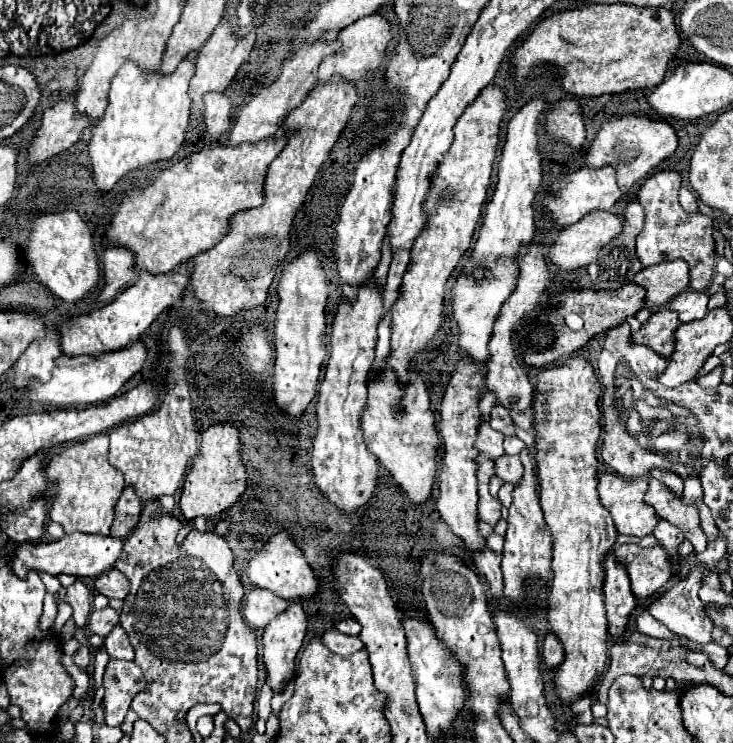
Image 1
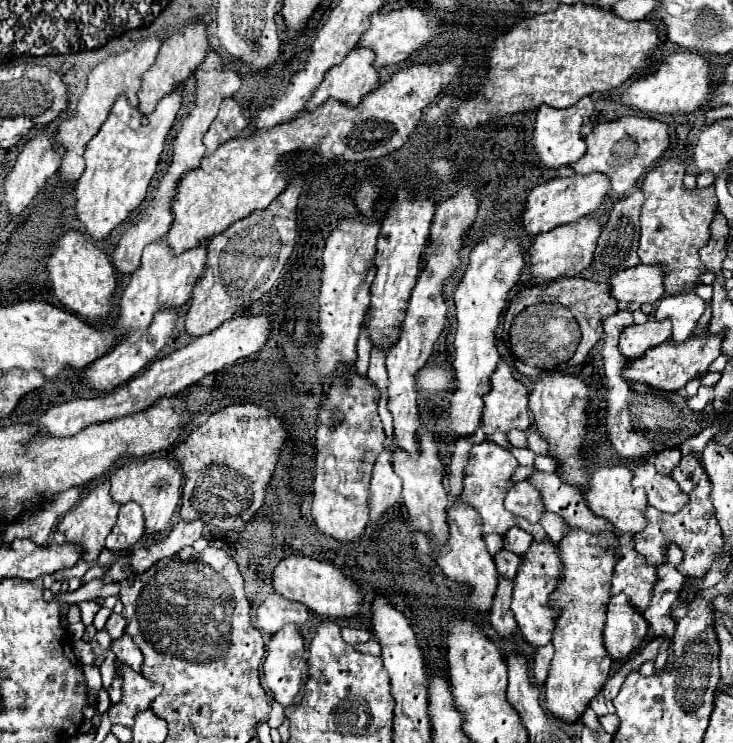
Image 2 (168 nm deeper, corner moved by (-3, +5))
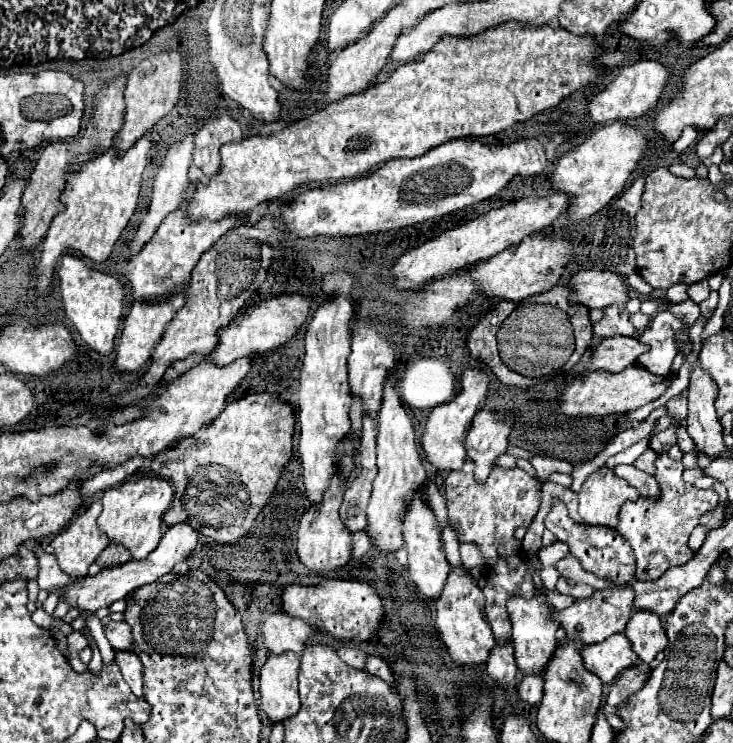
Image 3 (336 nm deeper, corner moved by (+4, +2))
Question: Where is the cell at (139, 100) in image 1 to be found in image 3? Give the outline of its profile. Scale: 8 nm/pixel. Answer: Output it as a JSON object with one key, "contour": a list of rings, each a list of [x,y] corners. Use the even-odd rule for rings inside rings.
{"contour":[[[149,135],[137,141],[123,157],[117,157],[113,149],[85,163],[81,171],[67,175],[67,191],[61,195],[61,203],[65,211],[55,215],[47,237],[43,241],[41,259],[37,263],[37,293],[47,297],[53,289],[53,271],[59,255],[83,255],[93,263],[103,263],[109,259],[117,239],[127,227],[131,215],[135,213],[139,191],[141,191],[141,175],[147,165],[147,153],[151,149]]]}

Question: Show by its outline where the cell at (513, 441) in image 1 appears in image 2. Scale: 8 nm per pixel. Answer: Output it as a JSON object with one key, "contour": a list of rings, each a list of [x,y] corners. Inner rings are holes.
{"contour":[[[512,448],[510,452],[516,456],[518,464],[522,464],[522,466],[534,466],[534,456],[536,454],[530,448]]]}

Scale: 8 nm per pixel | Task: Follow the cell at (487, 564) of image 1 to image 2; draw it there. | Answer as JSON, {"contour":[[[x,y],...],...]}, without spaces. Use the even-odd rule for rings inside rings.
{"contour":[[[498,576],[498,586],[494,592],[488,618],[490,618],[490,624],[496,628],[496,632],[504,638],[516,632],[516,620],[510,610],[510,600],[512,600],[512,580],[508,580],[506,576]]]}

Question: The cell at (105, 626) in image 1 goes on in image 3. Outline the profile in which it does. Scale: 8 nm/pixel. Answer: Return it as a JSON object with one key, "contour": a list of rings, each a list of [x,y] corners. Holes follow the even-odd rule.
{"contour":[[[111,621],[105,627],[105,635],[111,643],[111,647],[115,651],[133,651],[133,635],[131,635],[131,627],[123,621],[123,623],[115,623]]]}

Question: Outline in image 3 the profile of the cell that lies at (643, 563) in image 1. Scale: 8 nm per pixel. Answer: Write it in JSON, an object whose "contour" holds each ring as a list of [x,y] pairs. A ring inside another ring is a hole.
{"contour":[[[609,583],[609,589],[597,591],[589,599],[577,599],[571,607],[563,611],[553,611],[551,619],[555,619],[565,629],[567,639],[581,641],[583,645],[601,643],[603,639],[615,633],[623,633],[623,627],[627,625],[627,619],[631,617],[633,611],[633,597],[635,597],[633,587],[615,587],[613,583]]]}

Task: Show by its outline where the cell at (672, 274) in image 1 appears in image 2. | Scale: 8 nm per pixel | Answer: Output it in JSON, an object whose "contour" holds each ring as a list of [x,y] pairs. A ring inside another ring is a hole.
{"contour":[[[638,264],[610,278],[610,292],[616,300],[656,304],[664,296],[666,270],[660,264]]]}

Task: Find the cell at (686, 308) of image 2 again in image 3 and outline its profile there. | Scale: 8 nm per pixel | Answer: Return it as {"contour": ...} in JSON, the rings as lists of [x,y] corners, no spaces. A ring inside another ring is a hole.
{"contour":[[[659,311],[649,323],[649,329],[645,329],[641,337],[637,337],[643,345],[649,345],[649,351],[639,355],[635,365],[651,371],[653,375],[667,375],[677,355],[673,339],[675,331],[687,331],[687,327],[669,311]]]}

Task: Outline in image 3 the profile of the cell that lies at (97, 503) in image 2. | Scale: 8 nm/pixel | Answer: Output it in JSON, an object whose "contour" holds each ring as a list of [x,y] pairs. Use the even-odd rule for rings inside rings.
{"contour":[[[95,501],[85,513],[81,513],[73,523],[57,533],[51,541],[53,555],[63,573],[69,577],[85,577],[89,567],[109,545],[107,535],[99,531],[97,517],[101,513],[101,501]]]}

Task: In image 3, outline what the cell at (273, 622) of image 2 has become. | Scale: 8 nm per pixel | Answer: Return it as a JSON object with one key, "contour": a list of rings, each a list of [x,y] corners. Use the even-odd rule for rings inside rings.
{"contour":[[[285,613],[269,615],[269,619],[263,625],[265,647],[273,655],[283,655],[287,651],[293,651],[297,657],[301,657],[311,635],[313,635],[311,625],[303,623],[301,619],[291,619]]]}

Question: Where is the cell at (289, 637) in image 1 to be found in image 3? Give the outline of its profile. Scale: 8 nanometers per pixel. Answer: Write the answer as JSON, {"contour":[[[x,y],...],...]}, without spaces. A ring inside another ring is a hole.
{"contour":[[[271,655],[261,669],[261,707],[273,723],[281,723],[297,715],[299,691],[297,691],[299,657],[297,655]]]}

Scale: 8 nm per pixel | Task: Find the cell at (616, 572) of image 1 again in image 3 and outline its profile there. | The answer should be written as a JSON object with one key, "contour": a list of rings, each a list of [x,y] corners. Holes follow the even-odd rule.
{"contour":[[[611,635],[611,639],[605,639],[599,645],[583,647],[581,657],[585,669],[595,673],[605,685],[613,683],[617,675],[639,663],[639,657],[631,651],[625,635]]]}

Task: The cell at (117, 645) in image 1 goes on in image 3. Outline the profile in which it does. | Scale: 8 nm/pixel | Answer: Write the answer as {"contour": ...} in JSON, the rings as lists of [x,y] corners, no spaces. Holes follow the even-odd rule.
{"contour":[[[115,653],[115,663],[119,665],[121,673],[123,673],[123,679],[127,681],[127,685],[131,687],[131,691],[143,699],[143,665],[139,661],[139,657],[135,653]]]}

